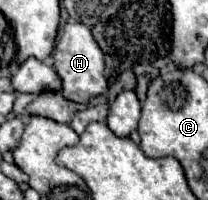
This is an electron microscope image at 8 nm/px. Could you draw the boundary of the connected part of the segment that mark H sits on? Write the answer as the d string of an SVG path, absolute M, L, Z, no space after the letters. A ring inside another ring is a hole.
M70 20L64 26L64 32L52 52L52 58L54 58L54 70L62 80L62 96L64 98L68 98L72 102L86 104L92 96L104 94L108 90L108 82L104 76L104 56L102 56L102 50L98 48L88 26Z

